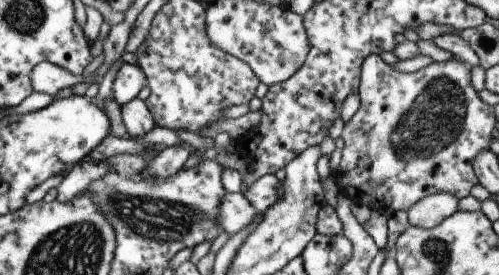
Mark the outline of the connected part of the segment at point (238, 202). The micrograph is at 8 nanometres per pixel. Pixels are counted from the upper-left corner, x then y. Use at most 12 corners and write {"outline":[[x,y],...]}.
{"outline":[[240,193],[219,202],[219,225],[229,235],[260,214]]}

